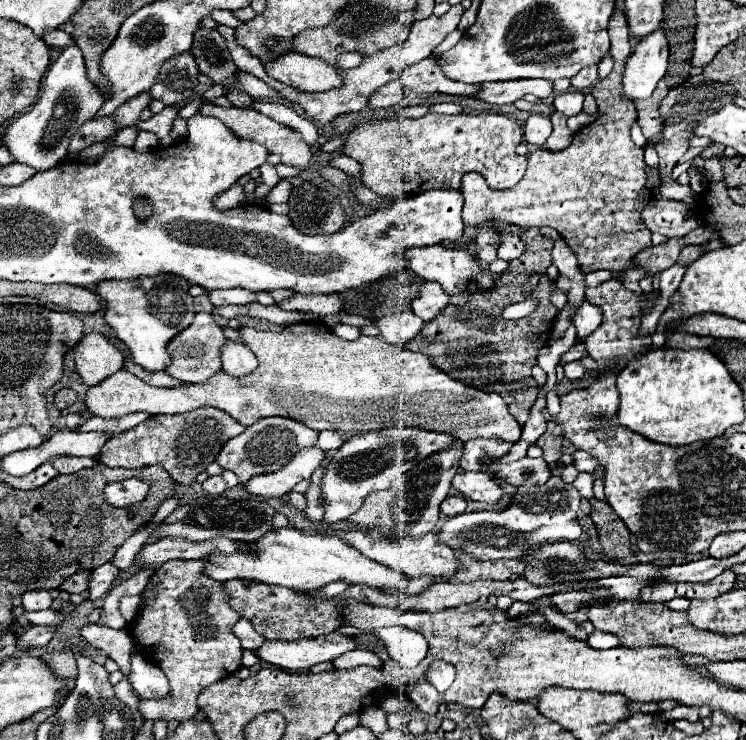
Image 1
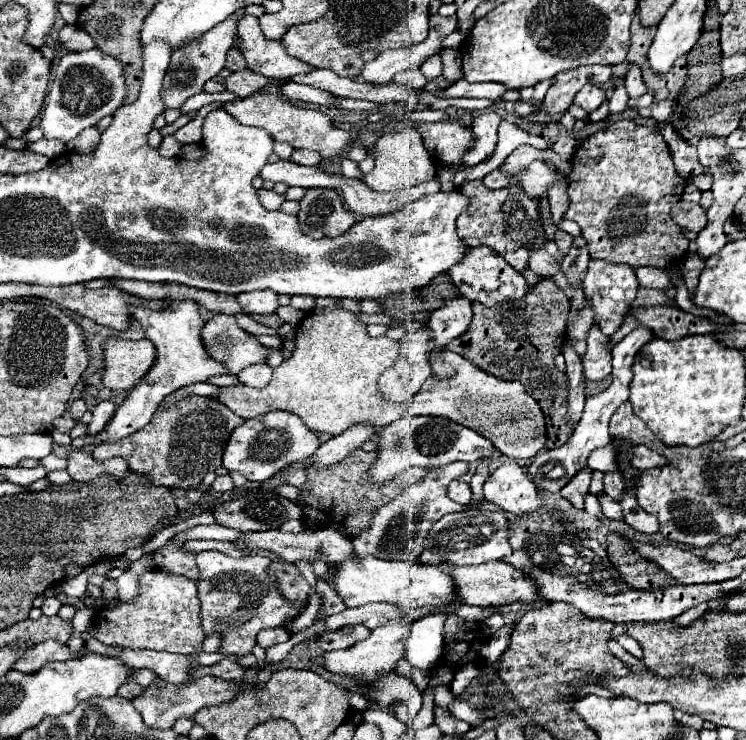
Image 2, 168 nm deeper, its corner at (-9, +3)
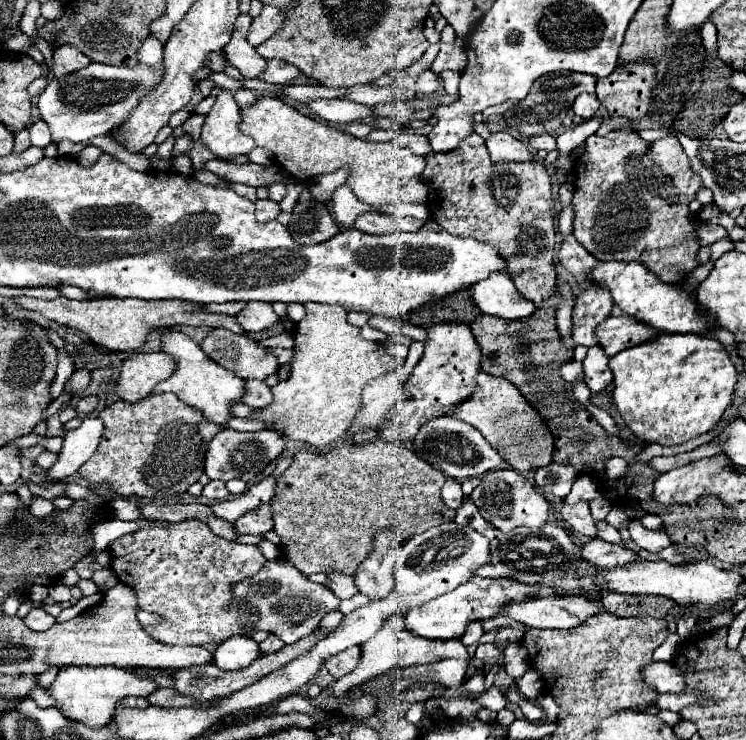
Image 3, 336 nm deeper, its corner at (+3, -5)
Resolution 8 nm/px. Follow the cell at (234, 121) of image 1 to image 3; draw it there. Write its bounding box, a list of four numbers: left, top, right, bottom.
[240,97,426,205]

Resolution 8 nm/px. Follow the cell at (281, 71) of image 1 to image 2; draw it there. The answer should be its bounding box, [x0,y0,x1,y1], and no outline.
[238,15,312,79]

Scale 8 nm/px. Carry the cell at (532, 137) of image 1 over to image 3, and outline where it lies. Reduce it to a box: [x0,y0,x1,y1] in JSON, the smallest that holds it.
[530,135,556,151]

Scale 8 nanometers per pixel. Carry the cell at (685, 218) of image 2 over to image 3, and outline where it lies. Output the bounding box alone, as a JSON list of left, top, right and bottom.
[696,223,728,245]

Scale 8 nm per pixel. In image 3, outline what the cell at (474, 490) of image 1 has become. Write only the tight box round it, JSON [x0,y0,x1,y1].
[470,469,550,533]

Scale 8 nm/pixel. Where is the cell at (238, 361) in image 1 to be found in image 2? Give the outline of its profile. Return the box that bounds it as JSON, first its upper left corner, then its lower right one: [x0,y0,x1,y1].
[238,363,272,387]

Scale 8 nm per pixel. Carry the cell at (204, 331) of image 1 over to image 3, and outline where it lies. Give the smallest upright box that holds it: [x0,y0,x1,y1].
[202,329,280,379]

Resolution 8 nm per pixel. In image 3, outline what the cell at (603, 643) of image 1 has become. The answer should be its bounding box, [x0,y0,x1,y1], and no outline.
[644,661,684,693]

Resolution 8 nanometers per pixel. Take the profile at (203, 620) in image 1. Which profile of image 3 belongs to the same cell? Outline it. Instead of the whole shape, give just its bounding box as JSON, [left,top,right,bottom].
[234,559,340,645]

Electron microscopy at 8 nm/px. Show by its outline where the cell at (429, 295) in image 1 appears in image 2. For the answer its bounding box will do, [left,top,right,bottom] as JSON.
[428,297,472,377]

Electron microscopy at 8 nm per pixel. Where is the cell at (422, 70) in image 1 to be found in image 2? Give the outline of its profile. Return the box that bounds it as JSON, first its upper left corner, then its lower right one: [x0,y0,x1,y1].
[440,49,462,83]

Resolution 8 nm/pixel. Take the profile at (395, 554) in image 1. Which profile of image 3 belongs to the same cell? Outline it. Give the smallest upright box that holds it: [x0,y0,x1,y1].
[502,597,604,629]

